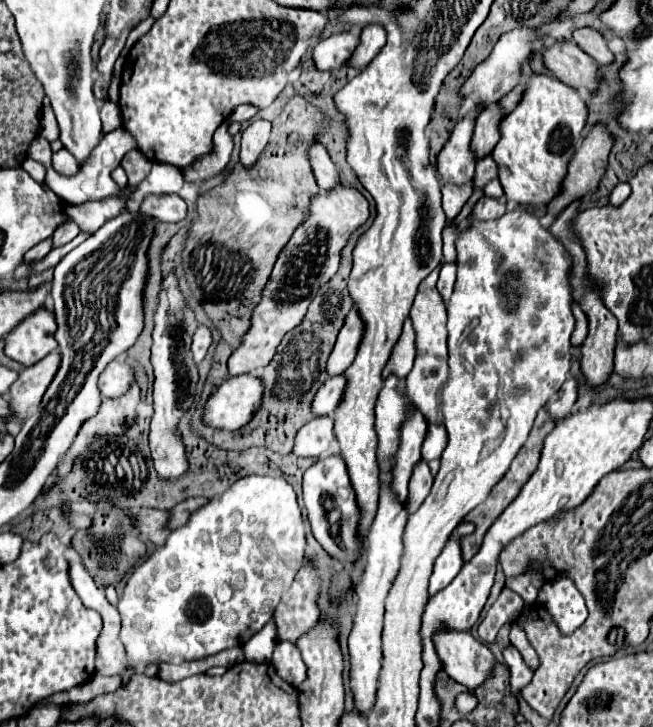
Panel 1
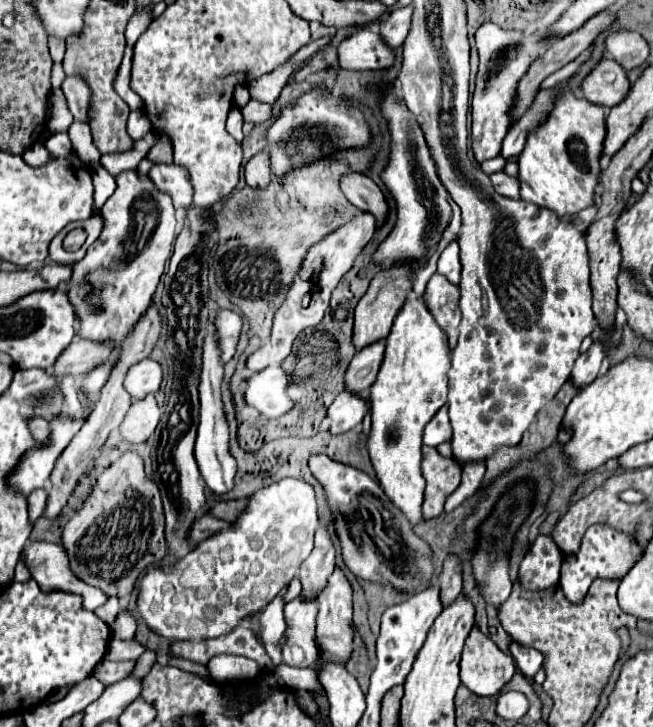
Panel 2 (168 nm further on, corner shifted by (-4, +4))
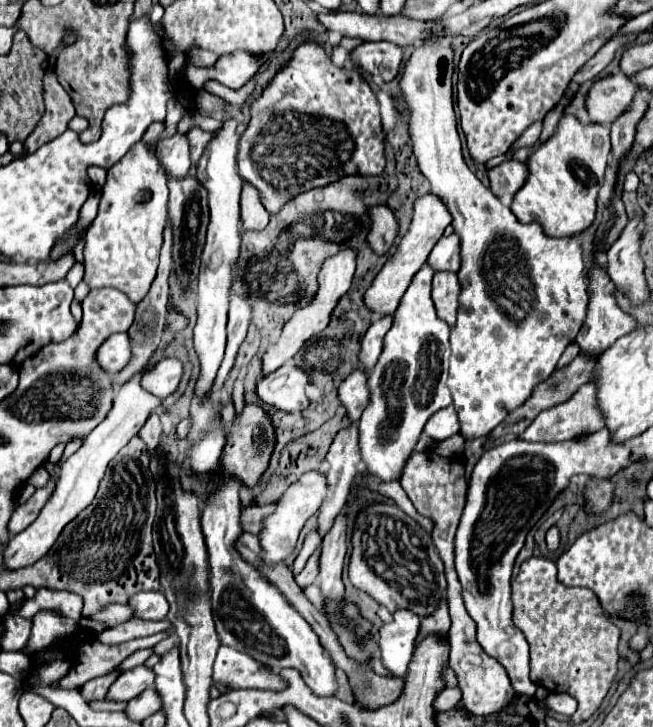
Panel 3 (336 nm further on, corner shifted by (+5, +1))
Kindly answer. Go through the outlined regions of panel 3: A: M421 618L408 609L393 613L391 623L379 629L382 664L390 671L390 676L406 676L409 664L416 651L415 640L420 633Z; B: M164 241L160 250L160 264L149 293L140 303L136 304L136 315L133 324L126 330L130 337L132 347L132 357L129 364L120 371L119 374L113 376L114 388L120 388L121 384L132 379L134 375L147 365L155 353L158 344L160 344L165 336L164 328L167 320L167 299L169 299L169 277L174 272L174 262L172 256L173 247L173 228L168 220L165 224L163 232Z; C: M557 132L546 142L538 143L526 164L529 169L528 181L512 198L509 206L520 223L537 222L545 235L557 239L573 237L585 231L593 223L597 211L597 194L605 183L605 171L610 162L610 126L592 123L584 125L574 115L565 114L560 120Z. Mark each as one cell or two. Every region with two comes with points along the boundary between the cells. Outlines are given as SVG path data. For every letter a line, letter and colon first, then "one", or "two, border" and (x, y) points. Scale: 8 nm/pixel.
A: one
B: one
C: one

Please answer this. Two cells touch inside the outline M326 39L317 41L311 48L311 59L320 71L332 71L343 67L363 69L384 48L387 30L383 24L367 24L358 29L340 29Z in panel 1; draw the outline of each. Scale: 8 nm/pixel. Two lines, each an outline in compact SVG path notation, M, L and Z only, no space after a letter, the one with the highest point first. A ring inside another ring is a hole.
M367 24L360 28L360 39L359 46L354 50L353 57L345 67L361 70L370 65L372 59L377 56L387 42L387 30L383 24Z
M340 29L340 34L337 33L334 31L330 37L317 41L317 45L311 48L310 58L320 71L332 71L345 67L361 42L358 29L348 31Z

